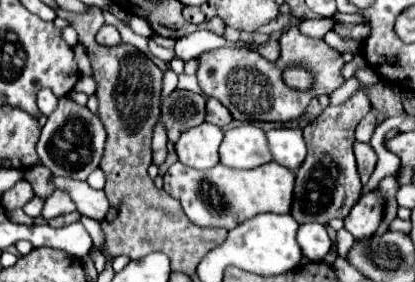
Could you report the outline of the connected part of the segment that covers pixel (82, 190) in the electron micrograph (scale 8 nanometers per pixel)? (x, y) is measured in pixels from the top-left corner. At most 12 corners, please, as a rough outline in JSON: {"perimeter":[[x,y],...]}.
{"perimeter":[[54,178],[80,214],[102,222],[110,204],[86,182]]}

